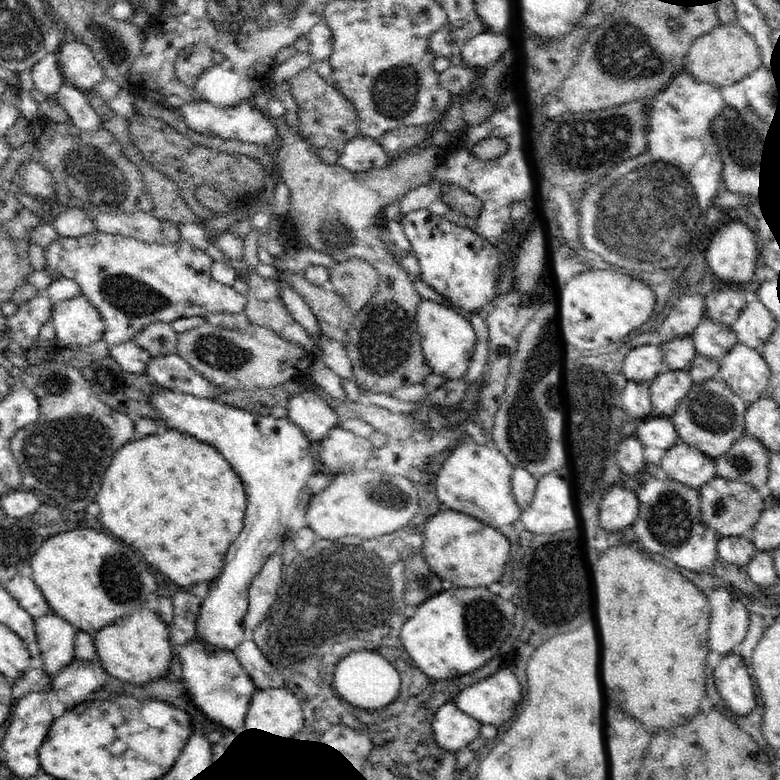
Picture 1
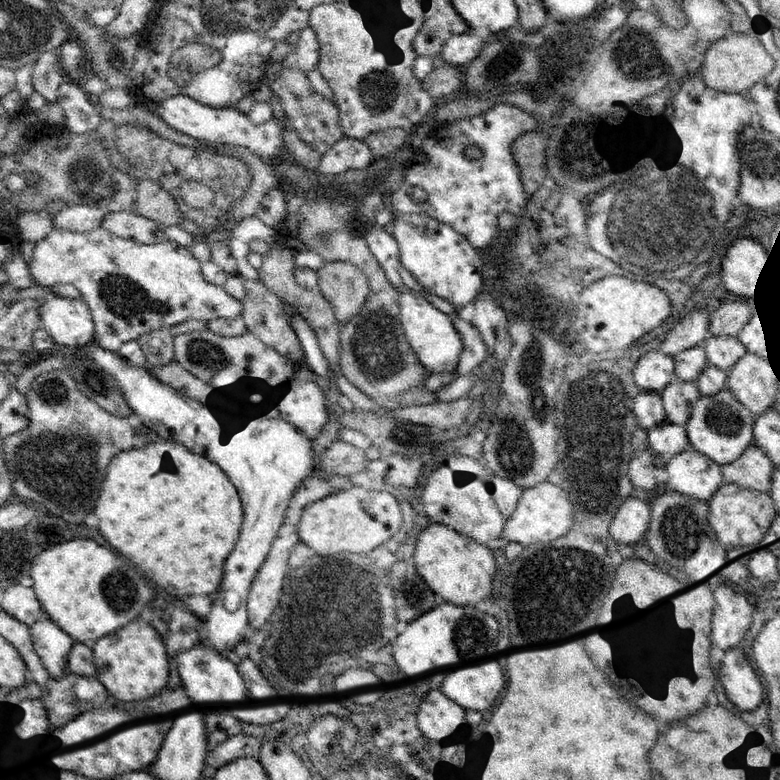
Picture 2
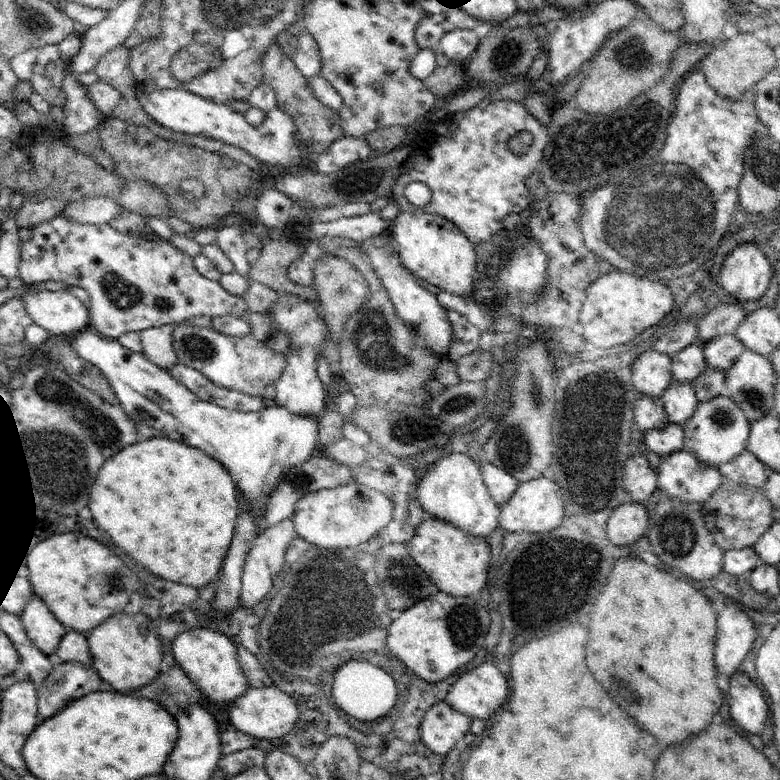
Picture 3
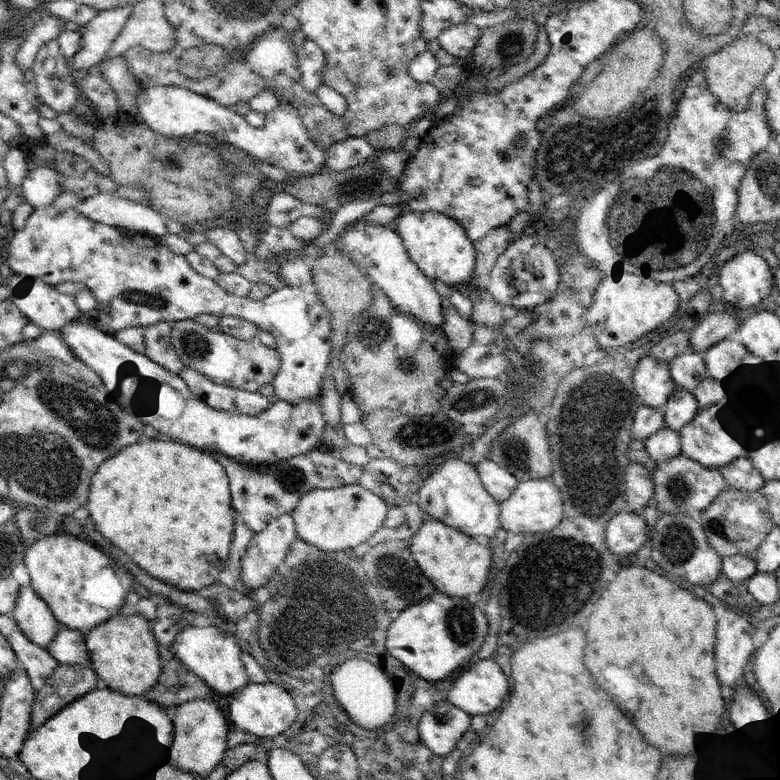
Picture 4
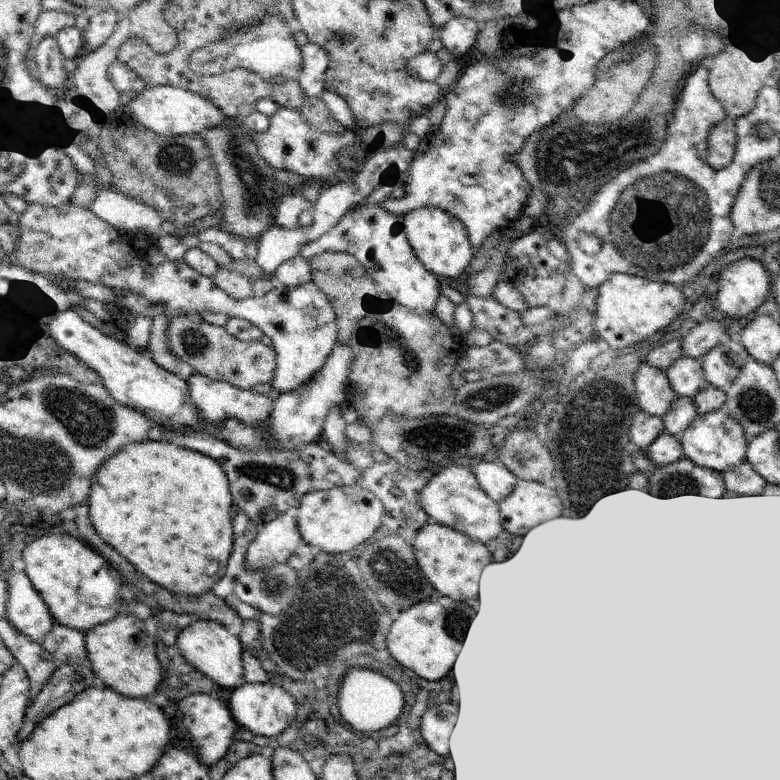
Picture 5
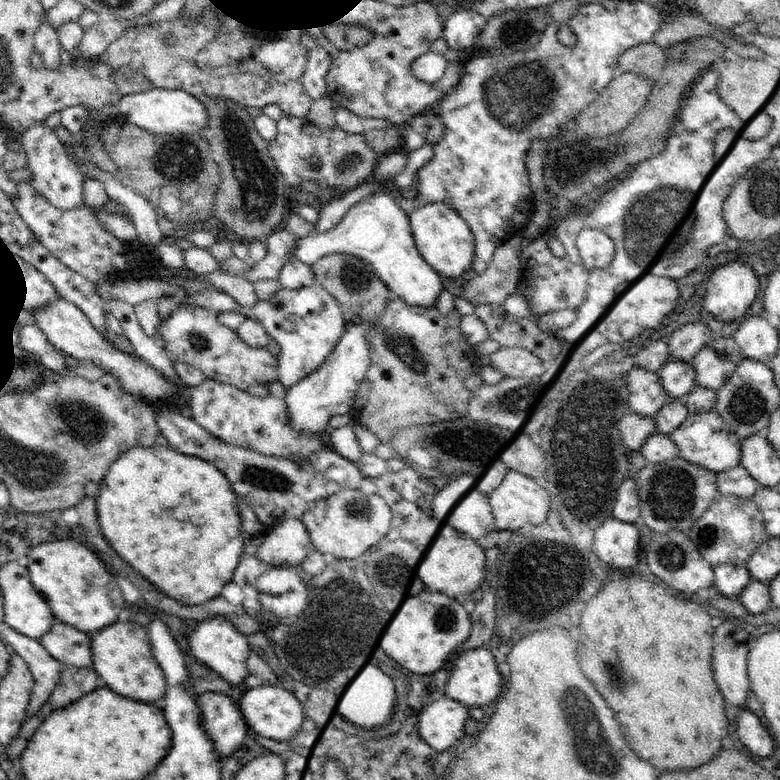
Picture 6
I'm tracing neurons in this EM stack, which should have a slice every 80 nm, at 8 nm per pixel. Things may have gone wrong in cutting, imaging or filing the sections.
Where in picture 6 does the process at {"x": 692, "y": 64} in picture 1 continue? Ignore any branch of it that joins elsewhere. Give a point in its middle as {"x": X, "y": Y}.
{"x": 747, "y": 86}

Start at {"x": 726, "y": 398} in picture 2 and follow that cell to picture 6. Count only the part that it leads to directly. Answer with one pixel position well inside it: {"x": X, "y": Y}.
{"x": 706, "y": 440}

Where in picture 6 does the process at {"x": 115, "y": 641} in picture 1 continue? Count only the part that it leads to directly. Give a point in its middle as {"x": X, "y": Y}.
{"x": 122, "y": 654}

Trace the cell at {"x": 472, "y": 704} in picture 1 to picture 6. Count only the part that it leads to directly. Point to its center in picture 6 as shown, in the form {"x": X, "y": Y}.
{"x": 474, "y": 682}

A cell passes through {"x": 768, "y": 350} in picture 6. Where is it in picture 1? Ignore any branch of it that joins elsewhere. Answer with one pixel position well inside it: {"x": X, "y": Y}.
{"x": 756, "y": 323}

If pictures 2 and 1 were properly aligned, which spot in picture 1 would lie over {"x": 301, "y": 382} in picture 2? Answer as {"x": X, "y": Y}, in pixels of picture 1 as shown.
{"x": 308, "y": 376}

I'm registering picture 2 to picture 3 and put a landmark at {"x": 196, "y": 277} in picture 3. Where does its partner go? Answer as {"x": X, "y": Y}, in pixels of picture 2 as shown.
{"x": 197, "y": 280}

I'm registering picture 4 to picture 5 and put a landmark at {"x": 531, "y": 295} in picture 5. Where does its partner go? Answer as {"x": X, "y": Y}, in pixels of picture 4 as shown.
{"x": 531, "y": 295}

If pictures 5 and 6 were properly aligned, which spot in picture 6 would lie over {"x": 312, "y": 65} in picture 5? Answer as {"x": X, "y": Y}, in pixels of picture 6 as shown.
{"x": 316, "y": 68}

